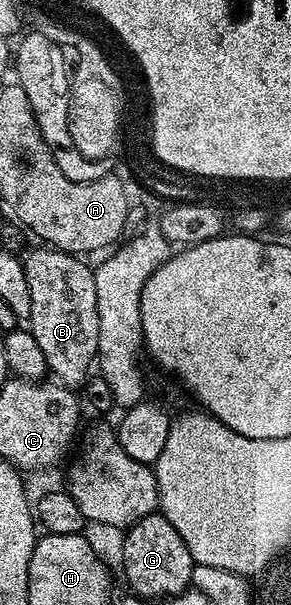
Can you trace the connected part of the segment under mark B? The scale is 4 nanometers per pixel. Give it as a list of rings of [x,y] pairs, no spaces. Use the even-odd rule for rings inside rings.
[[[38,245],[35,251],[21,256],[24,277],[28,277],[28,293],[32,293],[28,330],[44,352],[49,374],[71,389],[85,384],[91,374],[90,365],[92,369],[98,355],[100,324],[94,267],[82,259],[85,258],[69,251],[56,251],[49,245]]]

